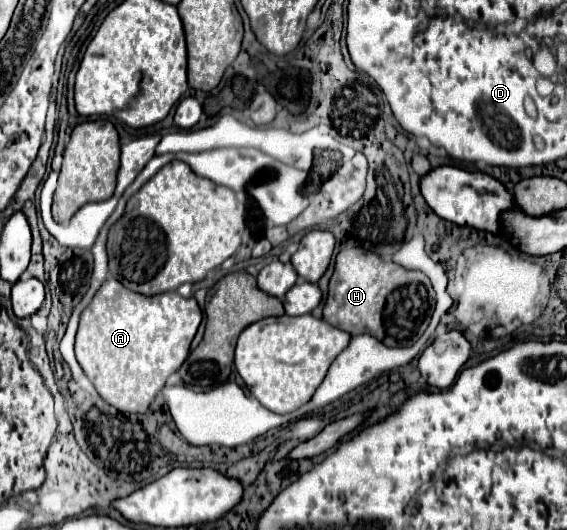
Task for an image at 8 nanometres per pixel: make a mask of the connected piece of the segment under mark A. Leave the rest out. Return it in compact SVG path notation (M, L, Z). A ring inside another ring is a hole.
M109 278L81 314L75 354L107 404L119 412L145 414L167 378L185 362L201 320L195 298L183 298L177 292L143 296Z

